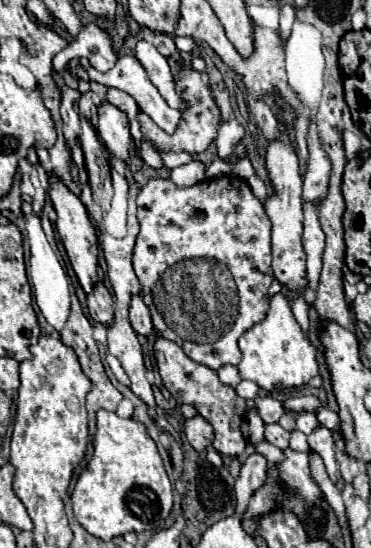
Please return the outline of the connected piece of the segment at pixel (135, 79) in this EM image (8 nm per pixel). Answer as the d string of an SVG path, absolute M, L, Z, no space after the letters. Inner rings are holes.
M133 55L119 57L115 67L103 75L97 75L97 71L91 67L89 77L101 85L129 93L137 101L137 107L145 111L153 119L153 123L157 123L157 127L161 127L165 133L173 135L173 131L177 129L177 123L181 121L181 111L171 109L165 103L165 99L149 81L141 63Z

